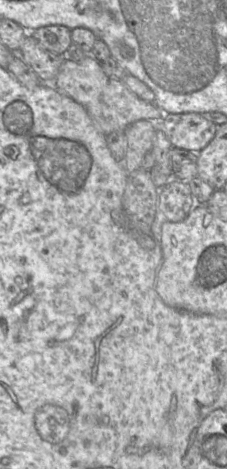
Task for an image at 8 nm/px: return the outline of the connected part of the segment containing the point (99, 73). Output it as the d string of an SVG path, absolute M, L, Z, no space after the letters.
M86 54L80 61L65 59L52 85L59 92L81 104L106 136L112 132L125 131L127 127L138 120L161 121L164 115L155 103L138 97L122 80L106 75L101 63L91 54Z

